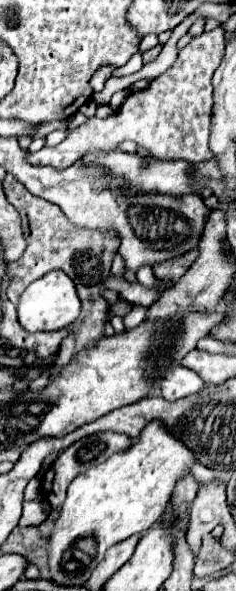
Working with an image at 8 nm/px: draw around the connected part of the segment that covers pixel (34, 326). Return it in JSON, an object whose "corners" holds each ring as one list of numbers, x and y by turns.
{"corners":[[49,272,43,278,35,280,21,294,17,304,17,320,27,332,53,332,69,326,81,312,81,302,75,292,73,280,65,272]]}

